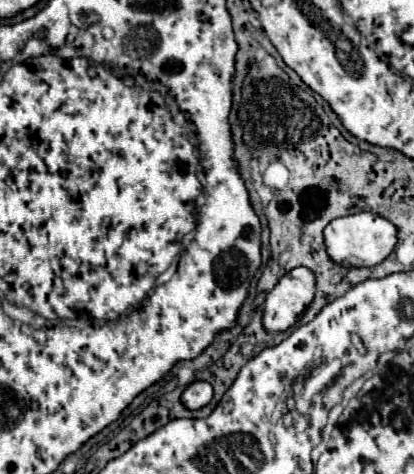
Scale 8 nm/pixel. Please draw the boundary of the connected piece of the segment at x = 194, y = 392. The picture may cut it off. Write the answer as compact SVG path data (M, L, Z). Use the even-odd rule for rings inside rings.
M191 382L183 396L181 396L181 402L189 408L189 410L199 410L203 406L207 406L213 398L213 388L209 382Z

